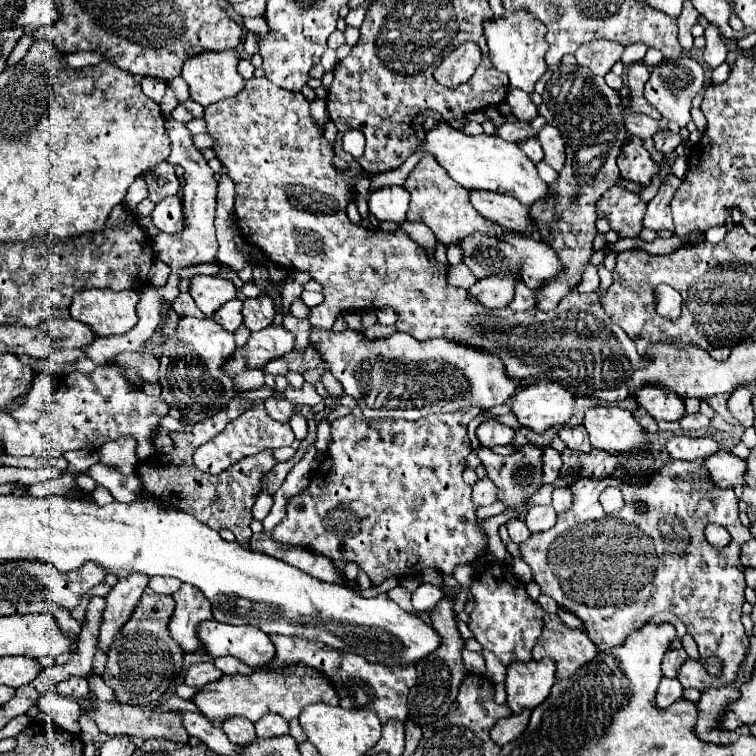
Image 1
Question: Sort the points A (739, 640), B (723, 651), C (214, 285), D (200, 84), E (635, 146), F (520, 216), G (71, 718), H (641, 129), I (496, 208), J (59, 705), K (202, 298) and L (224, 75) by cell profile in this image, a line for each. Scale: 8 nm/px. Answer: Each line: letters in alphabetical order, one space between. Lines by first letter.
A B
C K
D L
E
F I
G J
H

